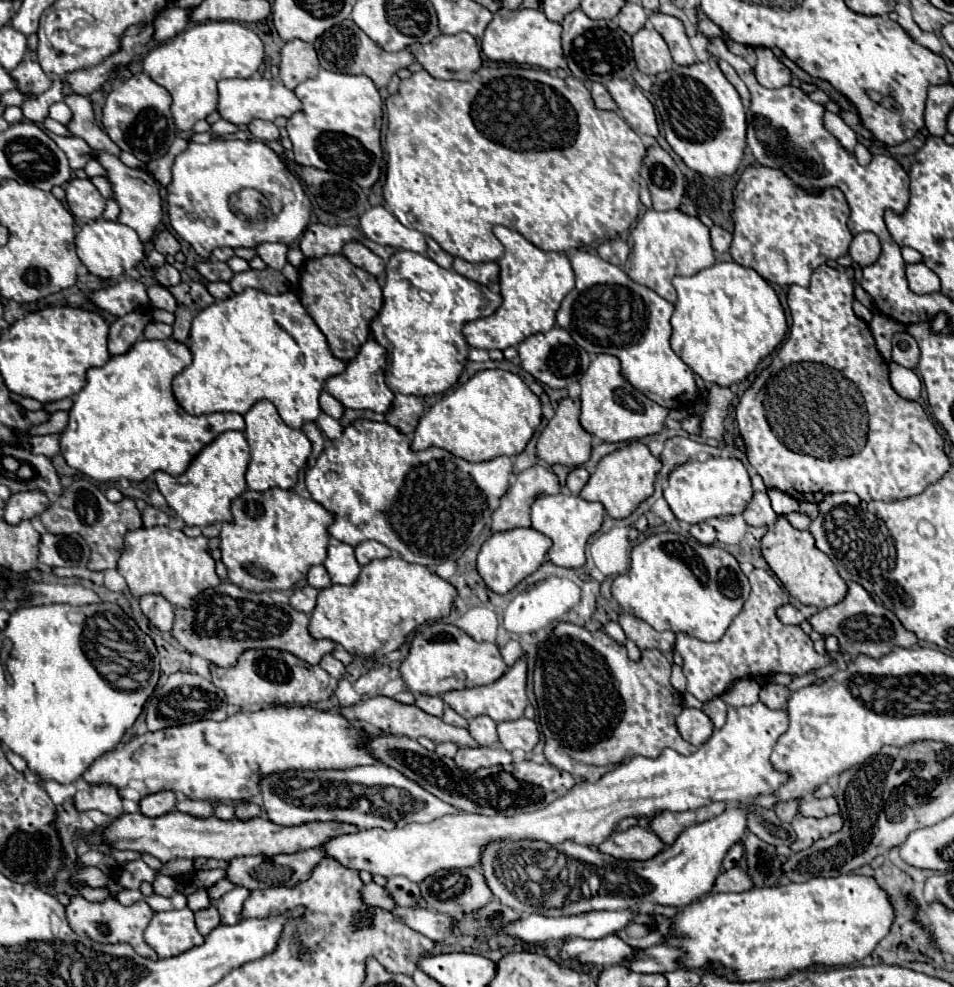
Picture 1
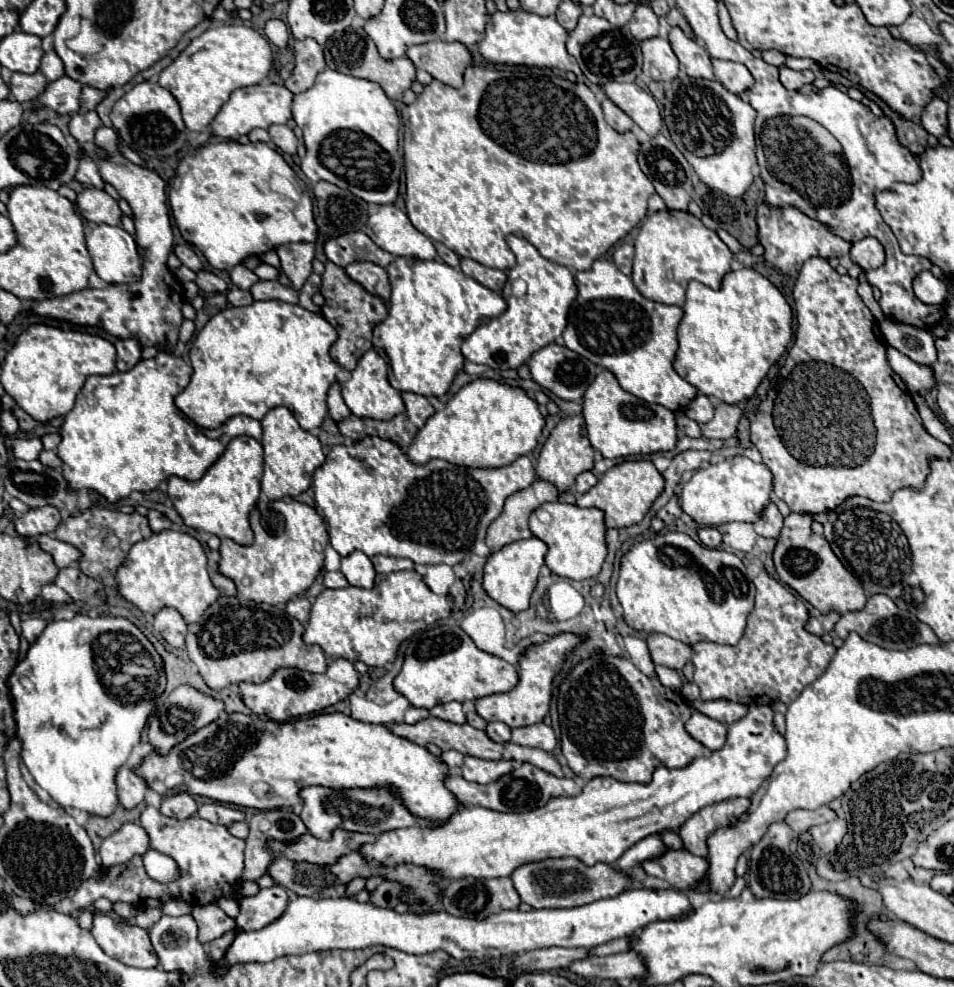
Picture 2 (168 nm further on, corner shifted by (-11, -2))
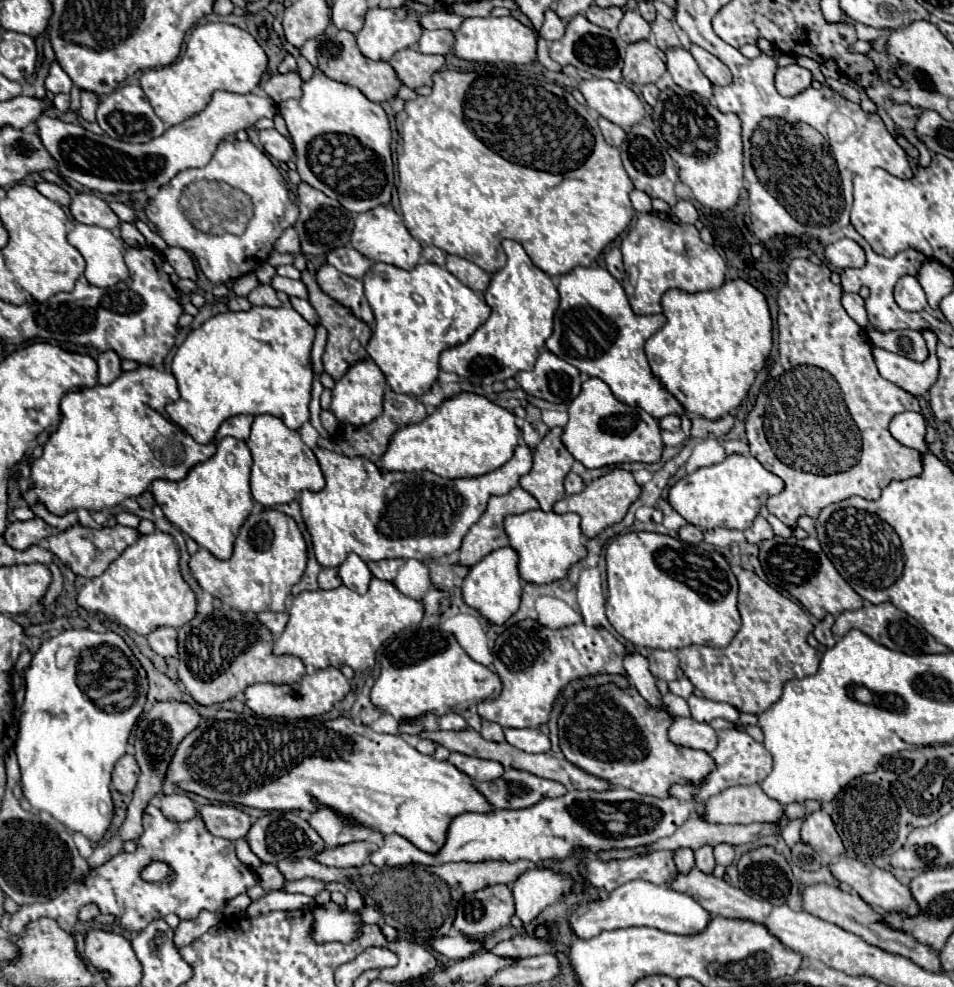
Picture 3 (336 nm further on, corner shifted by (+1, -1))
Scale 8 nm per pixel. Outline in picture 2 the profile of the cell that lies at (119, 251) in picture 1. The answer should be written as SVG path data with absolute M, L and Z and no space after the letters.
M96 225L86 235L86 247L94 261L94 271L106 283L132 283L140 279L142 263L136 241L122 227Z

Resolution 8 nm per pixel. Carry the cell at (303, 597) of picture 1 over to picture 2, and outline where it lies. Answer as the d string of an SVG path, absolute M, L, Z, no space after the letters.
M304 597L292 599L292 601L286 605L286 611L288 611L290 617L300 619L300 623L306 623L308 617L310 617L310 601L304 599Z

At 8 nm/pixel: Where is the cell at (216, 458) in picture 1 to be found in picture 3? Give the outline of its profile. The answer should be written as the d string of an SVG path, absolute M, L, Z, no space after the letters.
M222 438L216 454L196 464L188 476L180 482L154 480L152 494L156 504L162 508L164 516L182 532L186 532L200 546L210 550L216 558L230 558L234 552L234 540L246 516L252 512L252 494L250 494L250 470L252 454L246 442L236 438Z

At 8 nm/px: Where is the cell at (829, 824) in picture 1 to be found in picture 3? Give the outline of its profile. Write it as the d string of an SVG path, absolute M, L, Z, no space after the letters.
M824 810L812 812L804 820L800 836L802 836L802 842L810 844L816 852L824 852L828 856L838 856L844 852L844 846L834 828L834 822Z

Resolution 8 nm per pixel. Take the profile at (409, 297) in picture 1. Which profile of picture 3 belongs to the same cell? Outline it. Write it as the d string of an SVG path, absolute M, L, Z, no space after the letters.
M378 262L364 276L364 290L376 318L366 352L384 372L390 390L414 396L430 392L436 382L440 352L466 342L492 312L480 294L432 262L420 262L412 270Z

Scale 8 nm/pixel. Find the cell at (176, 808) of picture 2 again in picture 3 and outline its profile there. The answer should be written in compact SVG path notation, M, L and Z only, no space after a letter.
M186 794L162 796L160 810L168 820L174 820L174 822L184 822L196 816L196 806Z

